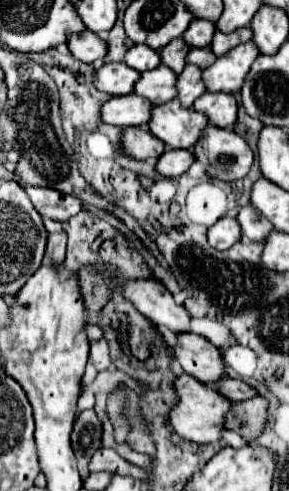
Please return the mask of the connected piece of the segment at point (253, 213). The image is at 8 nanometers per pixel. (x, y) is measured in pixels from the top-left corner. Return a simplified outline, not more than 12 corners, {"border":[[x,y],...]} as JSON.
{"border":[[252,206],[240,208],[242,234],[262,242],[272,224]]}

